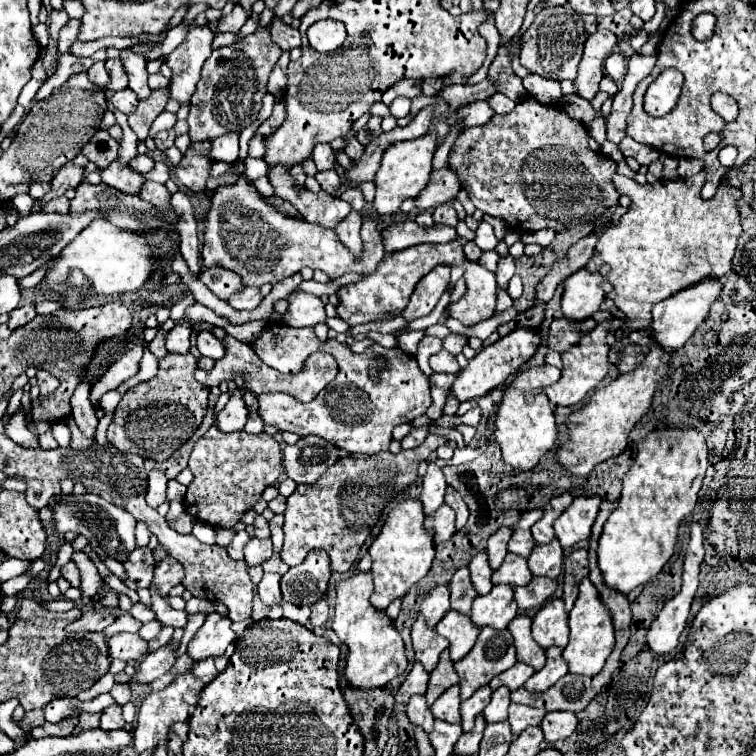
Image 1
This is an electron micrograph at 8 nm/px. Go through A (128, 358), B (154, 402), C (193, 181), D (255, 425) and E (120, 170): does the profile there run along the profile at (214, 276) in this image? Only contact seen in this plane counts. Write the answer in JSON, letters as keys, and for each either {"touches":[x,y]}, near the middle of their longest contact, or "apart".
{"A":"apart","B":"apart","C":"apart","D":"apart","E":"apart"}

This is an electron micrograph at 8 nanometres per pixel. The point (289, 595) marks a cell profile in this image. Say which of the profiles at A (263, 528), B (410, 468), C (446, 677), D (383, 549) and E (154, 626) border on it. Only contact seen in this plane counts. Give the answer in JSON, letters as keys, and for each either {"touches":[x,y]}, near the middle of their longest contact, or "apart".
{"A":"apart","B":{"touches":[312,550]},"C":"apart","D":"apart","E":"apart"}

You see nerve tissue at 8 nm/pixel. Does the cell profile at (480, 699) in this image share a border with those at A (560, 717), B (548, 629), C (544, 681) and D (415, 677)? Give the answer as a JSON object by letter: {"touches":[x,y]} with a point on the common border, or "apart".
{"A":"apart","B":"apart","C":"apart","D":"apart"}

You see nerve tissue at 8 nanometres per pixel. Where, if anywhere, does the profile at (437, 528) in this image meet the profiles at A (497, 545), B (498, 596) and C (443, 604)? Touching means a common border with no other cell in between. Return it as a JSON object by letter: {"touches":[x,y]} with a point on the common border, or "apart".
{"A":"apart","B":"apart","C":"apart"}

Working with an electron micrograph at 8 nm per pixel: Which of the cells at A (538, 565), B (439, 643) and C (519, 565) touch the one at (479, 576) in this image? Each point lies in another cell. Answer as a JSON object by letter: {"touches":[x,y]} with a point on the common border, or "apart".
{"A":"apart","B":"apart","C":{"touches":[490,578]}}

